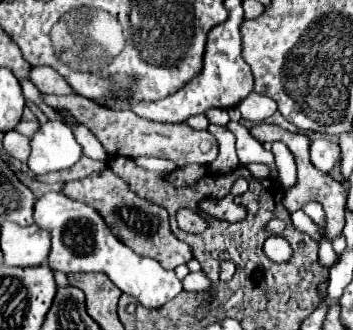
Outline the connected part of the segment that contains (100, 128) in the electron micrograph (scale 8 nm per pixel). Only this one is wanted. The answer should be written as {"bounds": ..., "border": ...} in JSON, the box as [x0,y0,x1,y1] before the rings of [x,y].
{"bounds":[41,93,218,167],"border":[[[41,93],[41,99],[45,105],[49,105],[55,111],[67,111],[73,119],[87,125],[93,135],[101,141],[109,157],[123,155],[123,157],[163,157],[177,163],[177,167],[185,167],[190,164],[209,165],[215,161],[218,155],[217,139],[209,131],[195,131],[187,123],[157,123],[145,117],[135,115],[129,109],[113,111],[107,107],[97,105],[95,101],[89,101],[79,95],[47,95]]]}

